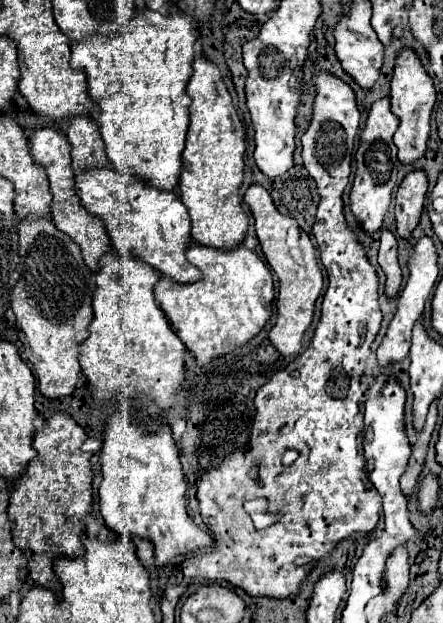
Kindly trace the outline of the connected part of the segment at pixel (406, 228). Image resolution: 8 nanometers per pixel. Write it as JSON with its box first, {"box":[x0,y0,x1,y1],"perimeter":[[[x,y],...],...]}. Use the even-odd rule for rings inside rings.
{"box":[395,169,427,237],"perimeter":[[[415,169],[405,175],[403,183],[395,195],[395,219],[397,219],[397,235],[409,237],[417,227],[427,193],[427,173],[423,169]]]}

